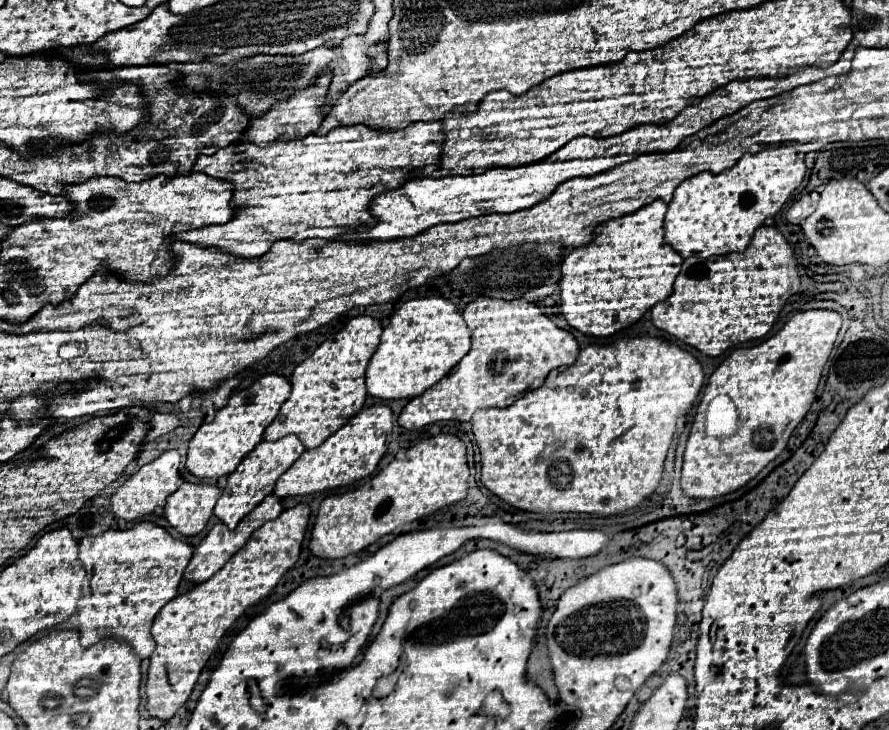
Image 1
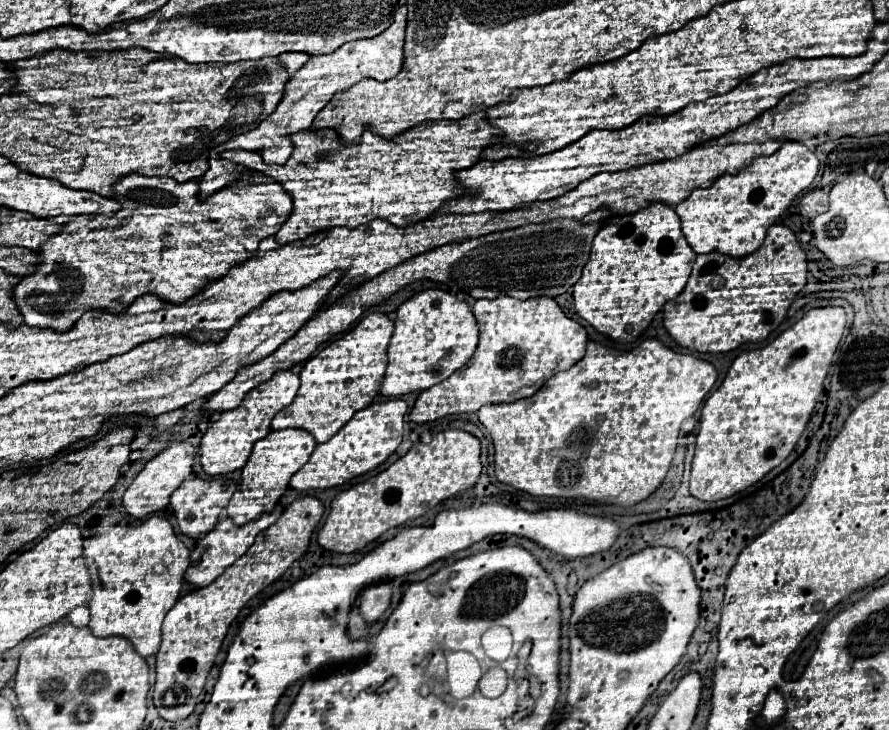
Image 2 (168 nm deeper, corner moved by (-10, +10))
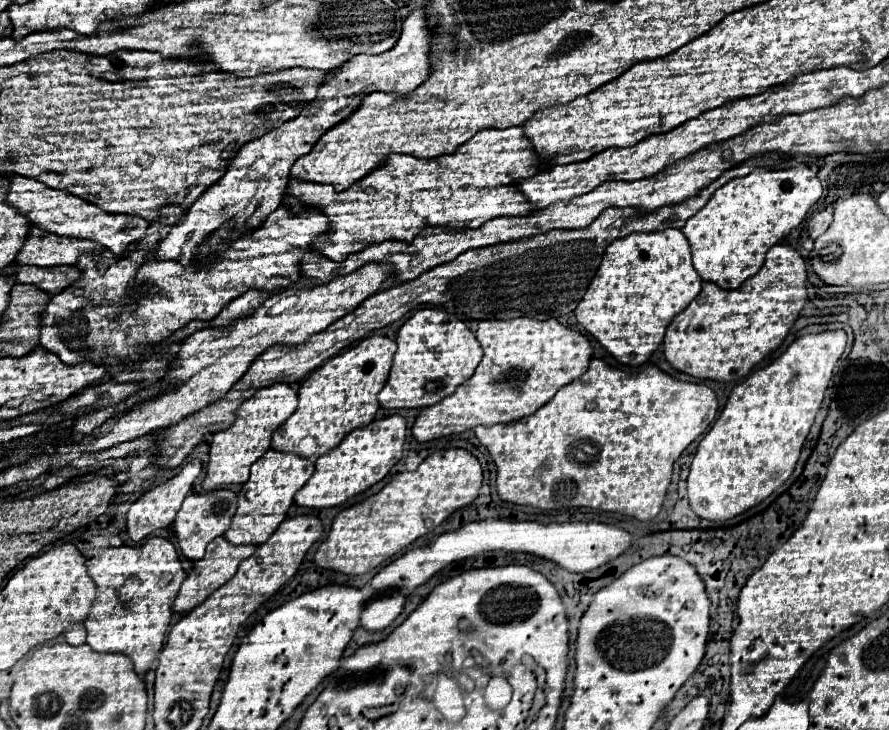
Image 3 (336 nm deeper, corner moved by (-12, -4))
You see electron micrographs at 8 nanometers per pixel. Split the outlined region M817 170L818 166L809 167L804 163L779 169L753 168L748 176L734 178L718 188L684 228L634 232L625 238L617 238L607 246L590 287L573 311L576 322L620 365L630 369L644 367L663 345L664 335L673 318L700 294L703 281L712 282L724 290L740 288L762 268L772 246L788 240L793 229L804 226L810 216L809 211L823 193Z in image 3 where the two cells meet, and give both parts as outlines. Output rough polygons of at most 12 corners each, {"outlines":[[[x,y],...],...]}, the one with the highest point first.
{"outlines":[[[818,166],[756,167],[686,222],[702,281],[740,288],[802,228]],[[682,229],[607,246],[573,314],[642,368],[700,294]]]}

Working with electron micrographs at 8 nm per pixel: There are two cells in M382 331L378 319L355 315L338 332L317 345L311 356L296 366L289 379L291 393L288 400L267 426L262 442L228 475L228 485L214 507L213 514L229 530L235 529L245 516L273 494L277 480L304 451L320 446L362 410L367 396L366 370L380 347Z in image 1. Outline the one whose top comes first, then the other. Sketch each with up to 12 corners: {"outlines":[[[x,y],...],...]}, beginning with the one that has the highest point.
{"outlines":[[[355,315],[290,376],[263,440],[320,446],[366,402],[382,324]],[[262,440],[228,475],[213,514],[235,529],[306,450]]]}

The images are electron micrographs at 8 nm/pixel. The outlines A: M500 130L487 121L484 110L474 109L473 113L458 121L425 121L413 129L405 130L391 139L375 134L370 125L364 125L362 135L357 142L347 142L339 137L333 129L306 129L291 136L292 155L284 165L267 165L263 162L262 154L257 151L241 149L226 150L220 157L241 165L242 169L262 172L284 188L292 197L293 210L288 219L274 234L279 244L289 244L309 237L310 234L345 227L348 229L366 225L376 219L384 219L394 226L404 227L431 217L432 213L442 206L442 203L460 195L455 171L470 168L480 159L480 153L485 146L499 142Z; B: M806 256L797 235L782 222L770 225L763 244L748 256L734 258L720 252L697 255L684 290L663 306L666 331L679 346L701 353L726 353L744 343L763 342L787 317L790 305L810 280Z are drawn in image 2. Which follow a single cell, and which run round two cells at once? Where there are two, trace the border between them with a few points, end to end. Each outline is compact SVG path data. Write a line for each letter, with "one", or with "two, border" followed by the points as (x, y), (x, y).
A: one
B: one

